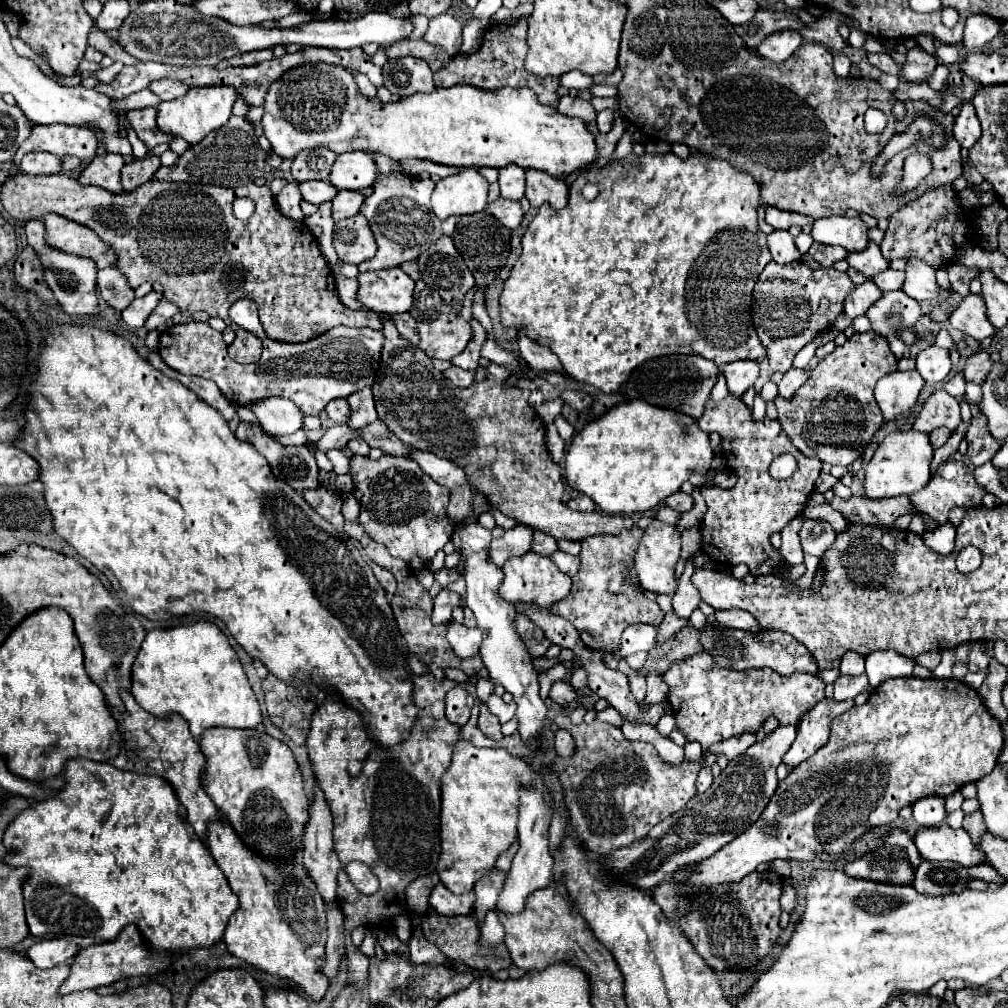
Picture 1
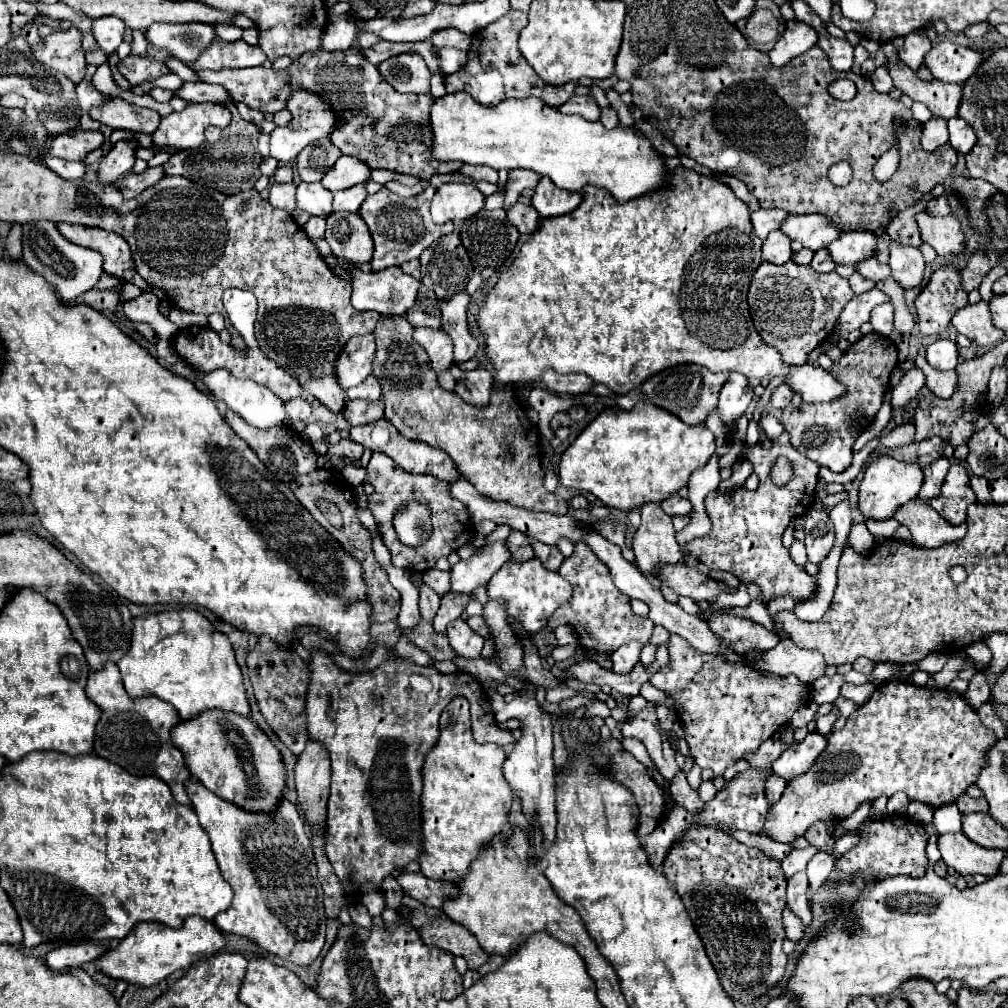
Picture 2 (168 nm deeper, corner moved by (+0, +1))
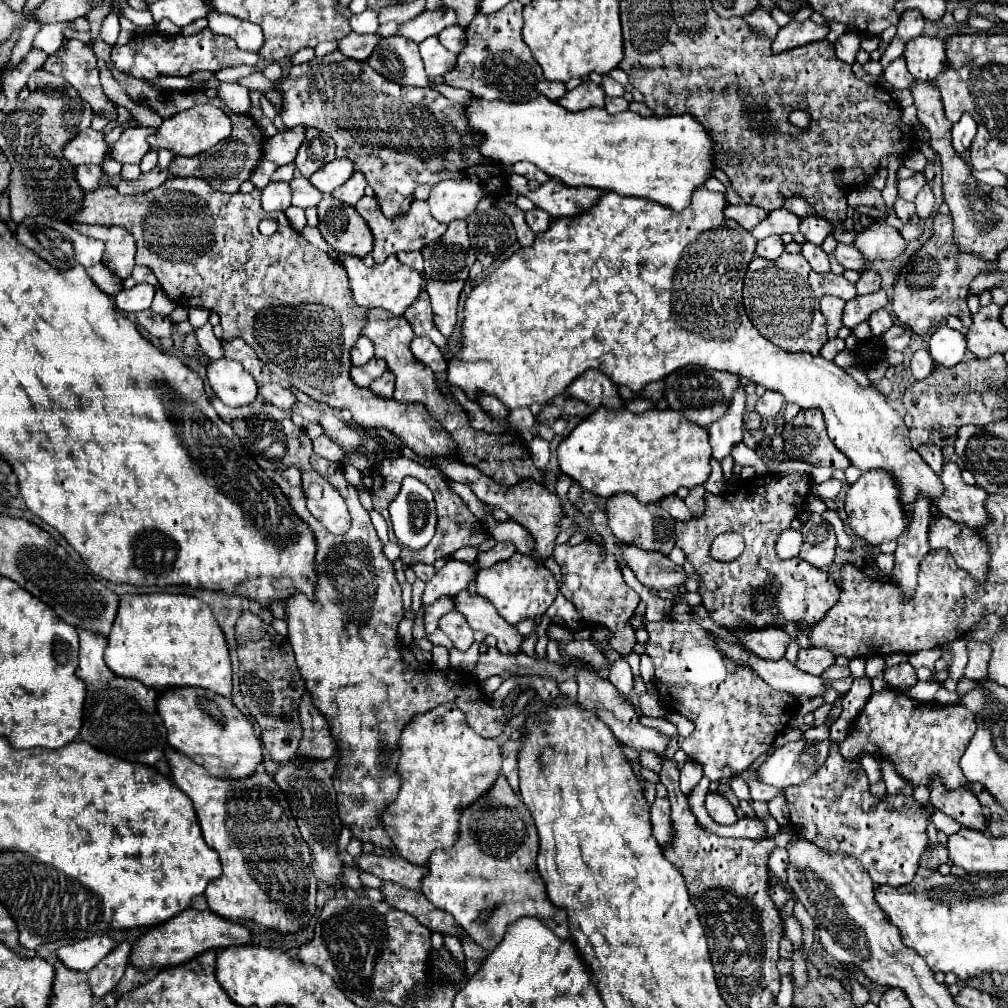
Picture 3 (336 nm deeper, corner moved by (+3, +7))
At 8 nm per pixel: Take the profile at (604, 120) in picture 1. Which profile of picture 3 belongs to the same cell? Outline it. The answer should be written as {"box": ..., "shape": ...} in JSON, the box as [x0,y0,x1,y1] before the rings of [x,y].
{"box":[606,96,628,114],"shape":[[[606,96],[606,112],[608,114],[618,114],[618,112],[624,112],[628,108],[628,102],[624,98],[608,98]]]}

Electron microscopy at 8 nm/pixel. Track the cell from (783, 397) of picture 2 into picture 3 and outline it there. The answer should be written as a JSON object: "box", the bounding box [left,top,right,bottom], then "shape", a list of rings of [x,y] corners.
{"box":[756,390,784,418],"shape":[[[766,390],[758,402],[756,402],[756,412],[762,416],[762,418],[770,418],[770,416],[776,416],[780,414],[780,410],[784,408],[784,396],[782,394],[776,394],[774,390]]]}

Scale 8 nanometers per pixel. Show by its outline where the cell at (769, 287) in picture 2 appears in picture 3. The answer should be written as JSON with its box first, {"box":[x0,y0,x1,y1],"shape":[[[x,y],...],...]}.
{"box":[744,252,856,354],"shape":[[[784,252],[778,260],[754,258],[744,278],[744,308],[748,318],[766,340],[786,352],[818,354],[828,342],[826,318],[818,304],[824,294],[836,294],[842,300],[852,300],[856,296],[856,288],[844,276],[814,272],[802,254]]]}

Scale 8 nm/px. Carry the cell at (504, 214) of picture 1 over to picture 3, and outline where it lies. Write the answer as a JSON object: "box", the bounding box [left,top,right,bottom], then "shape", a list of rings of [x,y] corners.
{"box":[526,208,550,232],"shape":[[[534,208],[534,210],[530,210],[530,212],[526,212],[526,224],[530,226],[530,230],[532,232],[544,232],[544,230],[548,230],[548,224],[550,224],[550,216],[544,212],[544,210],[540,210],[540,208]]]}

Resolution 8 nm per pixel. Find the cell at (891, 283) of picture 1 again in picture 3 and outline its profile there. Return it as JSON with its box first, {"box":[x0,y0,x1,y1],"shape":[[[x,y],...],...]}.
{"box":[836,244,868,272],"shape":[[[838,244],[836,260],[846,270],[856,270],[856,272],[866,270],[866,266],[868,266],[868,262],[864,262],[864,254],[860,254],[860,250],[856,250],[854,244]]]}

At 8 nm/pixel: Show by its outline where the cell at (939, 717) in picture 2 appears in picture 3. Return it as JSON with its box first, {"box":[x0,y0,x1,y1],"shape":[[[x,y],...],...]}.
{"box":[838,686,976,790],"shape":[[[888,686],[880,692],[872,692],[870,700],[852,722],[846,740],[838,742],[838,748],[848,762],[860,762],[864,754],[878,760],[888,760],[892,762],[894,770],[914,786],[922,784],[930,788],[932,780],[938,778],[946,790],[958,790],[968,784],[964,772],[960,770],[960,758],[974,732],[976,718],[964,706],[918,702]]]}

